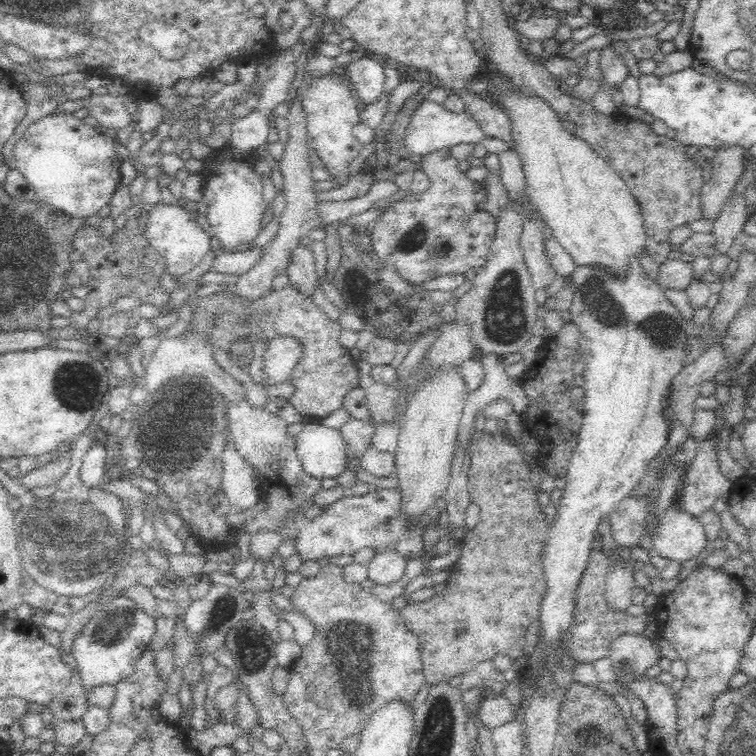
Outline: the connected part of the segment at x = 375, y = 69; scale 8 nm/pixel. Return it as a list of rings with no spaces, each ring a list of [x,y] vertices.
[[[356,52],[356,60],[348,66],[348,80],[360,106],[376,100],[384,90],[384,64],[378,58],[364,58]]]

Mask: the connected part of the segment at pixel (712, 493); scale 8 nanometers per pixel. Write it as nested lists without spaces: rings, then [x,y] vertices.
[[[714,436],[698,444],[698,452],[694,462],[684,474],[684,492],[678,496],[680,508],[690,512],[694,518],[702,518],[704,512],[714,510],[718,498],[730,500],[732,492],[736,490],[736,482],[724,478],[720,472],[716,458],[714,458]]]

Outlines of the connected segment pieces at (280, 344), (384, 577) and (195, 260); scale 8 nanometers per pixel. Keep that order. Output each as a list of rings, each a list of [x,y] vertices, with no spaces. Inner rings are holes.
[[[292,338],[272,340],[268,352],[264,354],[266,374],[270,376],[268,384],[284,384],[298,356],[302,356],[302,348],[300,344],[296,344],[296,340]]]
[[[378,550],[372,562],[368,564],[368,580],[374,584],[390,584],[396,582],[406,570],[406,558],[396,550]]]
[[[158,202],[156,206],[148,206],[148,216],[146,216],[146,240],[148,244],[160,252],[160,256],[164,258],[166,270],[172,278],[184,276],[188,272],[192,272],[196,266],[202,264],[204,256],[210,252],[210,234],[204,232],[200,228],[200,224],[196,222],[196,216],[192,212],[192,208],[188,208],[184,202],[174,206],[174,204],[164,204]]]

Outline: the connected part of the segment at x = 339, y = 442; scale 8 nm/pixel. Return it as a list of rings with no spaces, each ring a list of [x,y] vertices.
[[[304,424],[294,438],[296,458],[306,474],[316,480],[336,478],[344,470],[346,442],[342,430],[326,424]]]

